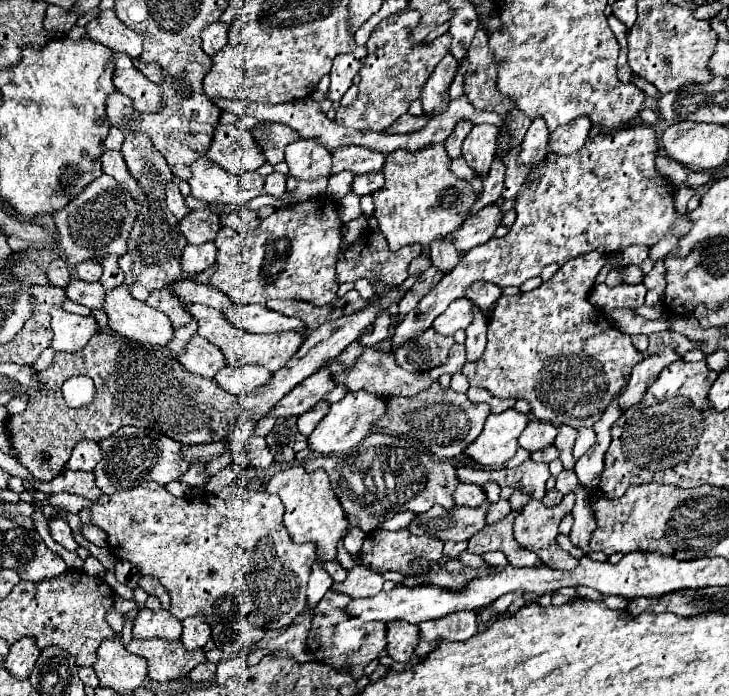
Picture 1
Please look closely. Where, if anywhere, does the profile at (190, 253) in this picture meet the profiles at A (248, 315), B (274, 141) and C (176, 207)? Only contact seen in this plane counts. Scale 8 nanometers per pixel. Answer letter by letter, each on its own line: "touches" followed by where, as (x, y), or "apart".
A: apart
B: apart
C: apart

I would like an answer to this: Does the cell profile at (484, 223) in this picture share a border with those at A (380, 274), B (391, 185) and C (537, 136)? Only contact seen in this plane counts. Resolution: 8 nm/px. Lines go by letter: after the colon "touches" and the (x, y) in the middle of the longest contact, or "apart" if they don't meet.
A: apart
B: touches (458, 226)
C: apart

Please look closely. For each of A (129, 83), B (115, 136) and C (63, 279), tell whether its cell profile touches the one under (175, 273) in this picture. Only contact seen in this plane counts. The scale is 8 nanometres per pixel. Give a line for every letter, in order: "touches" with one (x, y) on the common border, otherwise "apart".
A: touches (130, 99)
B: touches (122, 133)
C: apart

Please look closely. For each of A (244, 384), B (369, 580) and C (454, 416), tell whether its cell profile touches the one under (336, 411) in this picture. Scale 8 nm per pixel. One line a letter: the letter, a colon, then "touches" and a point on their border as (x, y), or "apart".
A: apart
B: apart
C: touches (382, 414)

